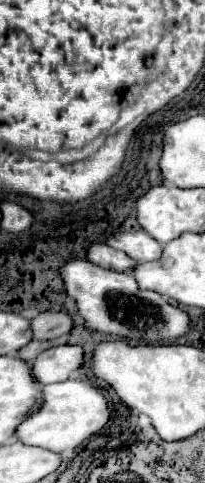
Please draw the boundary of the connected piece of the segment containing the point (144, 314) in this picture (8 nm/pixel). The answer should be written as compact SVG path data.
M69 258L59 268L59 274L65 282L67 294L75 298L85 324L93 330L139 340L141 344L173 344L189 332L189 316L183 310L173 308L157 292L139 290L135 278L127 272L105 270L87 258Z

